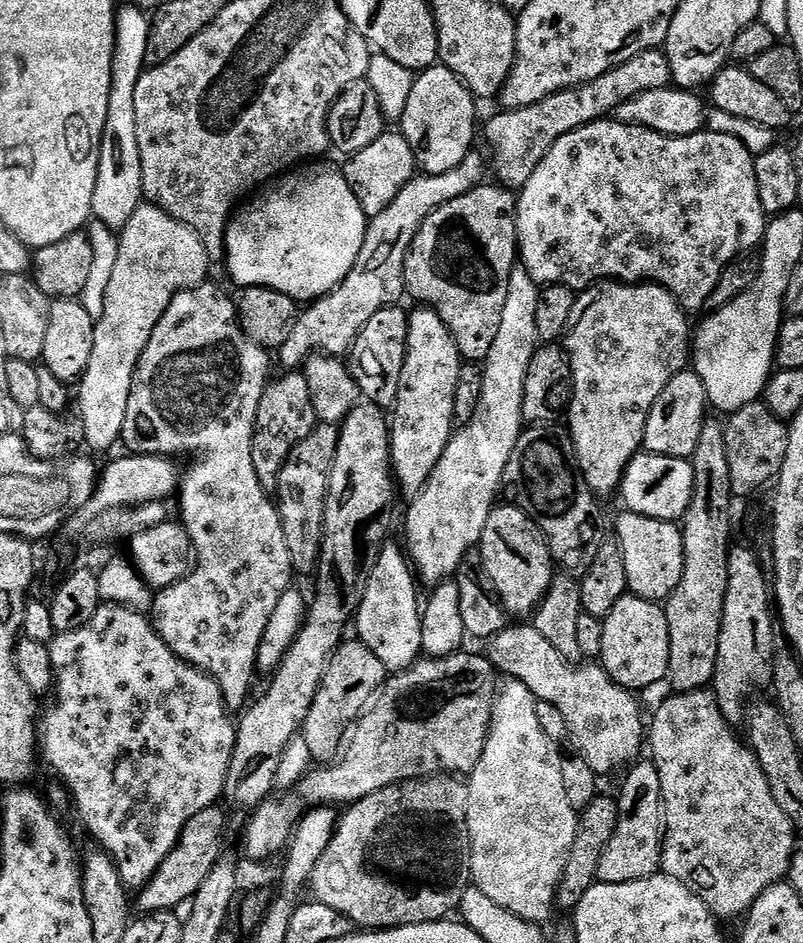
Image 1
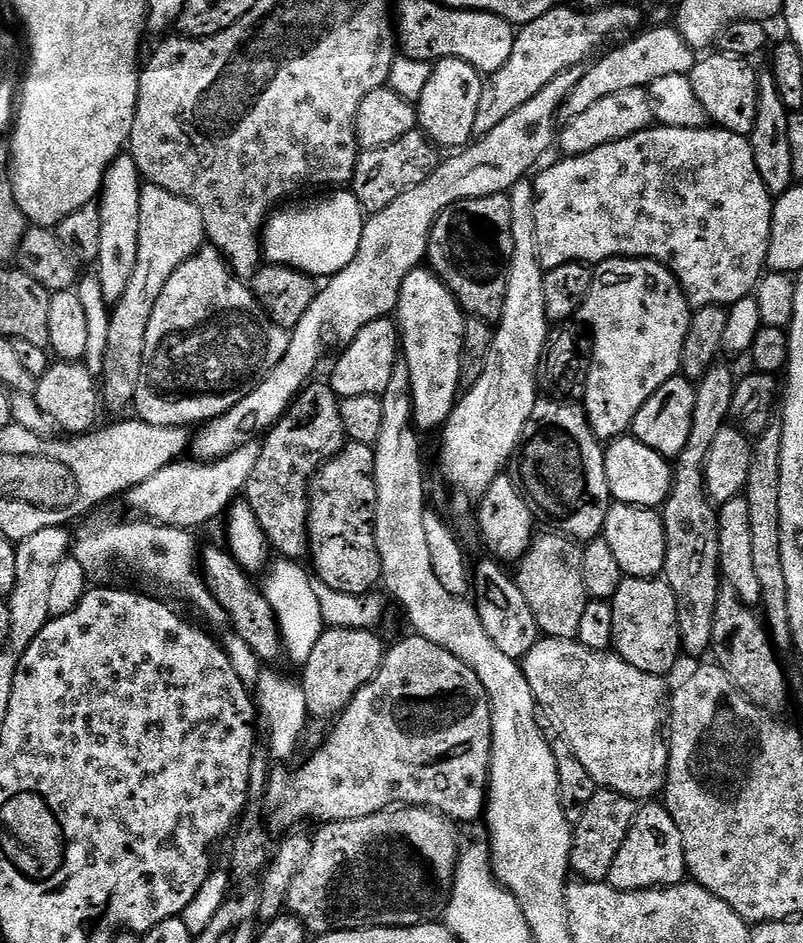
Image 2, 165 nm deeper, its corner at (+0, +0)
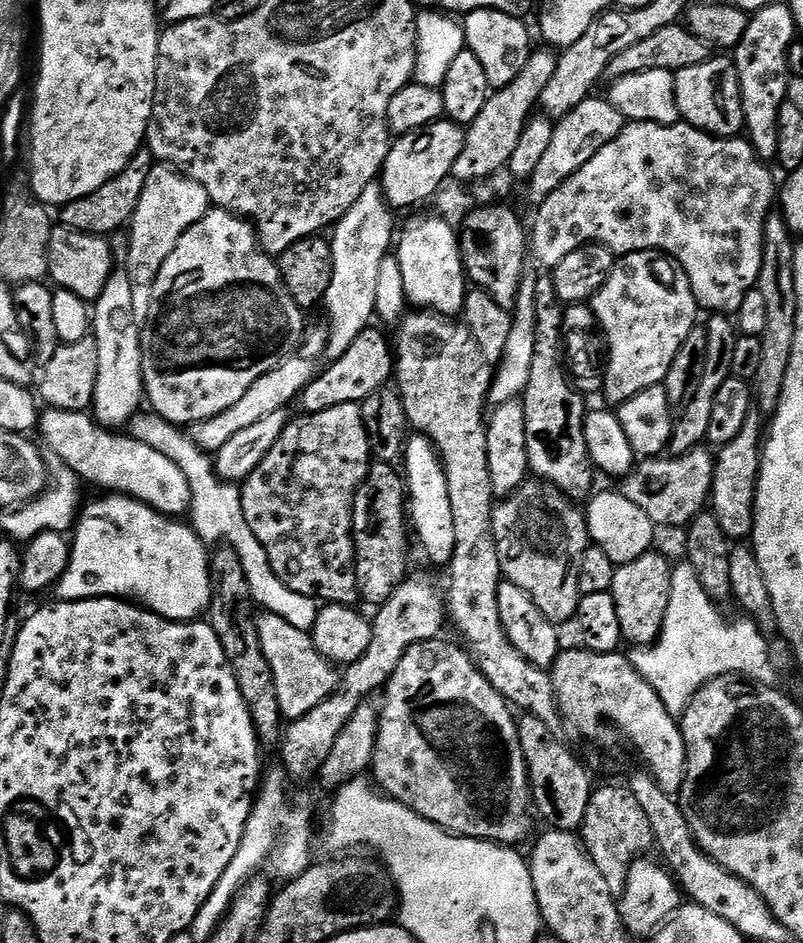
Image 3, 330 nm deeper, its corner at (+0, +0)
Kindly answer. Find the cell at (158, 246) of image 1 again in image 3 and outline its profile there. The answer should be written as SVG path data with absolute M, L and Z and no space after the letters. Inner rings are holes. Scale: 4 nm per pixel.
M153 163L150 178L142 186L142 198L138 198L138 210L134 210L128 235L128 265L126 271L134 290L134 318L142 322L148 316L154 282L162 262L170 258L178 238L190 230L210 210L210 201L206 190L183 172L177 172L171 164Z

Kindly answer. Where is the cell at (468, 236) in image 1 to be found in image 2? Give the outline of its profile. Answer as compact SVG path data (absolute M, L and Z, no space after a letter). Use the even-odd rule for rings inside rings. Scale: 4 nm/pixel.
M494 194L486 198L460 200L436 219L428 239L426 264L454 294L468 316L499 321L506 302L508 259L514 238L510 234L510 198Z

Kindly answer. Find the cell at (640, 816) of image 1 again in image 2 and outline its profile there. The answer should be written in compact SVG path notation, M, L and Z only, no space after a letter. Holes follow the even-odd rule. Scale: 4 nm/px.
M641 803L637 807L636 817L632 819L626 840L622 842L622 848L618 850L618 854L614 858L614 864L610 866L610 874L606 883L623 892L643 892L646 888L669 888L671 884L683 884L685 880L686 869L684 867L682 834L678 834L678 826L674 822L674 818L663 803Z

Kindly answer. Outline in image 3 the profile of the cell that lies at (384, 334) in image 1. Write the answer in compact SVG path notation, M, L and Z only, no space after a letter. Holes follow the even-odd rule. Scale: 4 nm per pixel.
M369 326L350 342L350 350L342 354L336 360L331 361L328 369L321 371L310 383L304 387L304 391L298 397L305 413L318 410L330 410L330 406L342 406L343 404L360 404L374 390L385 387L394 376L394 348L388 340L379 332L376 326Z

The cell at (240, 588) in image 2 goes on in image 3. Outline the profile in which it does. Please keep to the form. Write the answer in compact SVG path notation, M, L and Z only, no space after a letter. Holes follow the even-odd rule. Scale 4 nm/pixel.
M261 611L256 618L258 626L258 642L262 642L262 654L266 654L266 662L274 674L274 686L278 690L278 710L285 721L291 722L310 714L318 702L326 702L330 694L334 694L338 679L337 665L327 660L314 646L311 635L301 625L286 622L286 618L278 618L278 614Z

